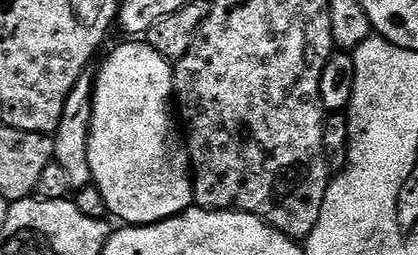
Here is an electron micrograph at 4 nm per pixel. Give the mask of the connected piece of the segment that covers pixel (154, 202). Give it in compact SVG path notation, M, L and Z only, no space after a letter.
M124 41L121 47L116 47L108 55L108 60L100 67L100 72L95 72L94 86L92 88L92 132L90 133L90 169L92 170L92 182L102 193L109 212L117 215L124 225L143 225L146 223L161 223L163 219L169 219L180 215L193 206L192 193L192 160L188 157L188 148L182 138L181 128L174 118L174 92L172 89L173 64L162 57L146 41Z

